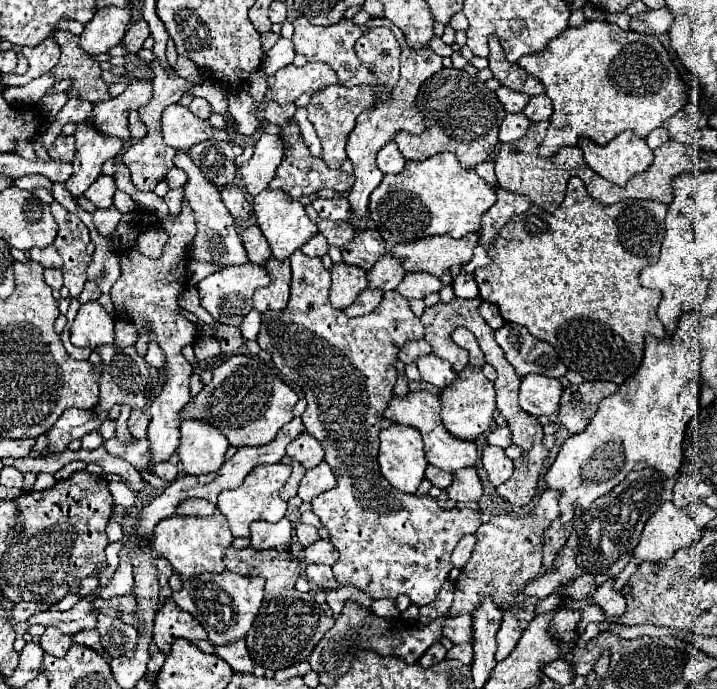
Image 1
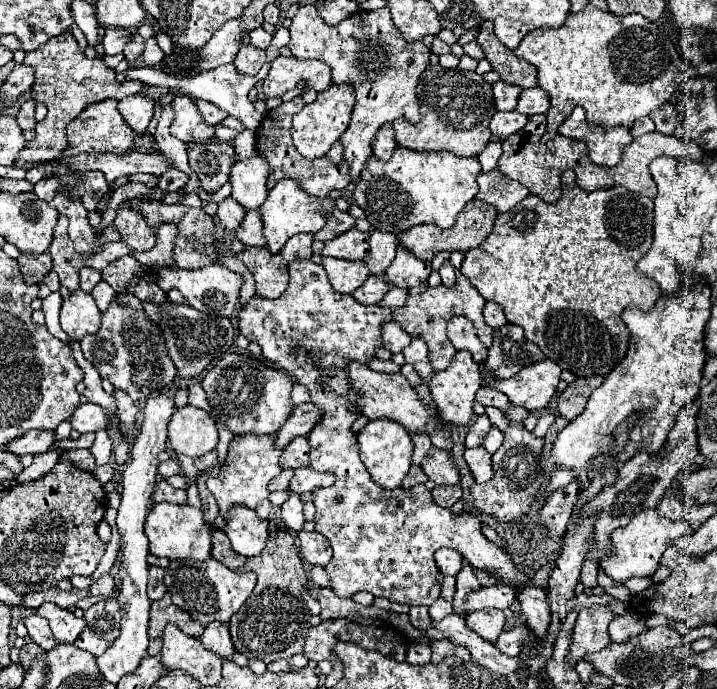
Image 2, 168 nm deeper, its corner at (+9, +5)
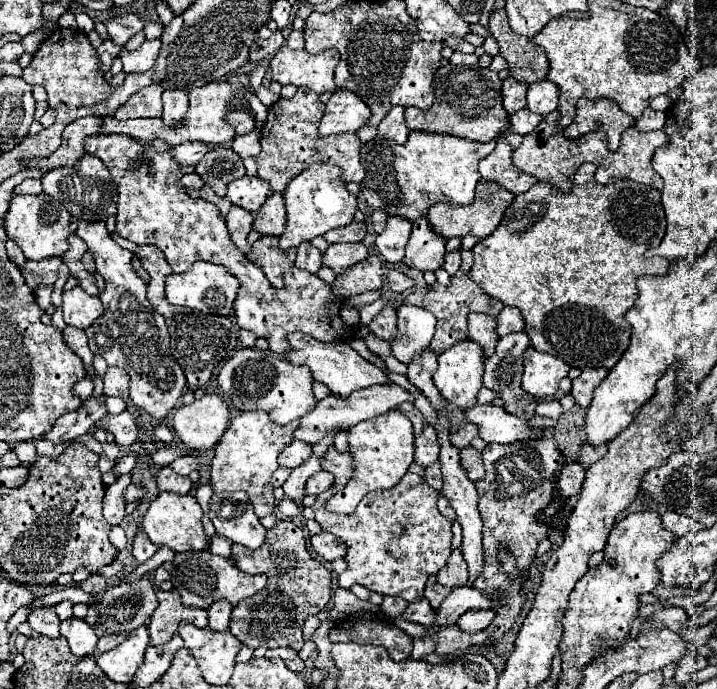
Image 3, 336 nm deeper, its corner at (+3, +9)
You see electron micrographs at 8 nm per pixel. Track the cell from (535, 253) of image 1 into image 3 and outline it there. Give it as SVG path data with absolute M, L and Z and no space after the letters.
M584 163L574 175L572 191L568 195L544 183L536 183L526 193L518 195L506 209L496 231L474 245L470 277L492 299L522 311L526 323L524 331L534 349L562 357L570 367L612 369L630 345L632 329L624 315L638 297L636 279L668 273L670 263L644 257L650 247L660 245L664 231L666 219L656 189L628 179L598 185L594 181L594 165Z

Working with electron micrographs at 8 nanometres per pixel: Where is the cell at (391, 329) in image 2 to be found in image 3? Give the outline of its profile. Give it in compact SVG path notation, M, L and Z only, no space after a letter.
M392 307L382 309L382 313L368 325L368 329L380 339L392 341L398 333L398 315L396 315L396 311Z

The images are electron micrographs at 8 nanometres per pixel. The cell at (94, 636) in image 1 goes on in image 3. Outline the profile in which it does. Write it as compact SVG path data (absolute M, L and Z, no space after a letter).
M106 635L98 639L98 653L106 653L108 649L114 649L116 645L120 645L126 639L126 635Z

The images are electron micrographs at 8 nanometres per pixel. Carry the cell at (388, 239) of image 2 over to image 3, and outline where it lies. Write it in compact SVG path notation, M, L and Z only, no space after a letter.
M390 217L386 221L384 231L376 237L376 247L388 263L400 263L402 261L404 245L410 237L410 229L412 229L412 223L402 221L400 217Z

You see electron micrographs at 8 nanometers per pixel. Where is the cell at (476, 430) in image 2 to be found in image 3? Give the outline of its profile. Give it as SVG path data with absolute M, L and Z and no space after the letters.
M466 423L464 427L460 427L460 429L454 433L454 445L458 445L460 449L464 449L464 447L468 447L470 441L472 441L474 437L478 437L478 435L480 435L480 427L474 425L474 423Z

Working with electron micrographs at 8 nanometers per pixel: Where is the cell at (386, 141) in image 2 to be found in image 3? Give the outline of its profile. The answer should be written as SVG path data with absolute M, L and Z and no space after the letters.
M394 107L378 125L378 135L388 137L394 143L402 145L408 139L410 129L404 123L404 107Z

